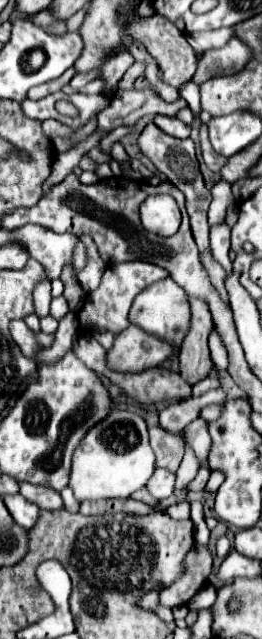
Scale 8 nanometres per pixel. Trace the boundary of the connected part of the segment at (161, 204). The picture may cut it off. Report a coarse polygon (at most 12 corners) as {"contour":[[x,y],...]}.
{"contour":[[149,196],[141,222],[149,232],[171,236],[181,212],[171,196]]}

